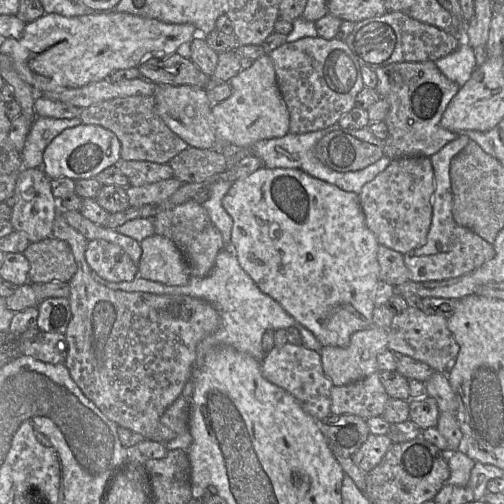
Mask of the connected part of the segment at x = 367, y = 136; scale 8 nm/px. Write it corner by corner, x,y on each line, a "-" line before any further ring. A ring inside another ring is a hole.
369,128
357,130
338,129
327,133
314,148
315,156
327,167
338,172
362,170
384,156
383,141
376,138

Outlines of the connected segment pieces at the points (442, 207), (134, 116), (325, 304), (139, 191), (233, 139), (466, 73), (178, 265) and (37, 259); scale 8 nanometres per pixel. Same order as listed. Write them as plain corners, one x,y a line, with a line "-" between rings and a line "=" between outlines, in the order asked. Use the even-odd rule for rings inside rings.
460,134
430,157
435,179
431,226
426,243
422,247
403,255
411,281
427,282
456,278
473,272
495,256
492,244
470,229
459,226
452,215
453,191
449,175
450,162
466,147
469,141
470,139
466,134
=
129,96
104,101
83,109
79,118
85,125
96,125
113,132
120,141
120,156
125,161
168,164
173,157
189,147
156,114
153,96
=
263,167
233,182
222,199
222,206
233,220
231,243
242,269
251,277
262,293
277,301
297,323
310,330
322,346
345,348
349,345
350,338
355,332
373,325
374,298
376,286
380,280
380,266
377,258
380,244
366,225
359,195
344,191
299,169
=
172,177
155,183
126,189
130,207
142,207
146,205
158,205
164,203
172,196
183,183
=
268,54
254,60
251,67
241,70
229,84
231,96
222,102
213,103
211,108
217,136
215,150
222,150
227,145
249,148
258,141
280,138
289,133
289,111
279,91
=
461,43
455,52
434,63
449,80
460,87
470,79
477,66
474,49
468,43
=
154,234
140,242
142,255
138,277
170,286
187,285
190,280
188,263
168,237
=
54,237
28,245
23,252
27,258
29,283
69,283
77,271
77,265
69,245

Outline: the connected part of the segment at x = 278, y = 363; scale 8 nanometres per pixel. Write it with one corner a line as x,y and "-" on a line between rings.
286,343
280,348
274,347
261,362
263,376
271,383
286,390
294,396
303,409
315,418
318,422
325,421
331,414
331,397
330,390
334,386
323,372
321,356
314,350
307,349
303,346

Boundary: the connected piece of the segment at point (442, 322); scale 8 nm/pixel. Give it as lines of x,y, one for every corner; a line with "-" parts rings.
408,307
394,315
388,329
387,348
396,355
406,355
429,365
435,372
448,374
454,367
459,345
447,326
447,319
427,314
420,308

